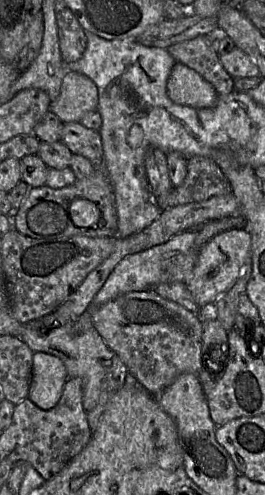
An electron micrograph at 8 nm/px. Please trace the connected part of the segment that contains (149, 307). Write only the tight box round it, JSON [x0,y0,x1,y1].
[91,290,203,395]

